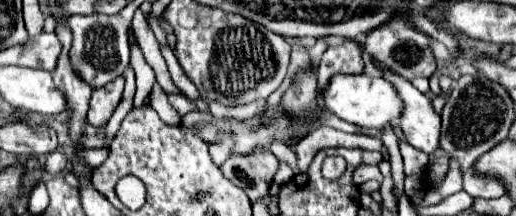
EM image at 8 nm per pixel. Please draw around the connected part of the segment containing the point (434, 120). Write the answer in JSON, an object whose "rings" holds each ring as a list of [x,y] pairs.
{"rings":[[[377,68],[379,74],[395,86],[399,98],[403,100],[403,116],[399,116],[399,126],[407,142],[427,154],[437,150],[441,134],[441,116],[435,114],[431,100],[421,94],[409,80],[401,80],[401,76],[391,72],[389,68]]]}

